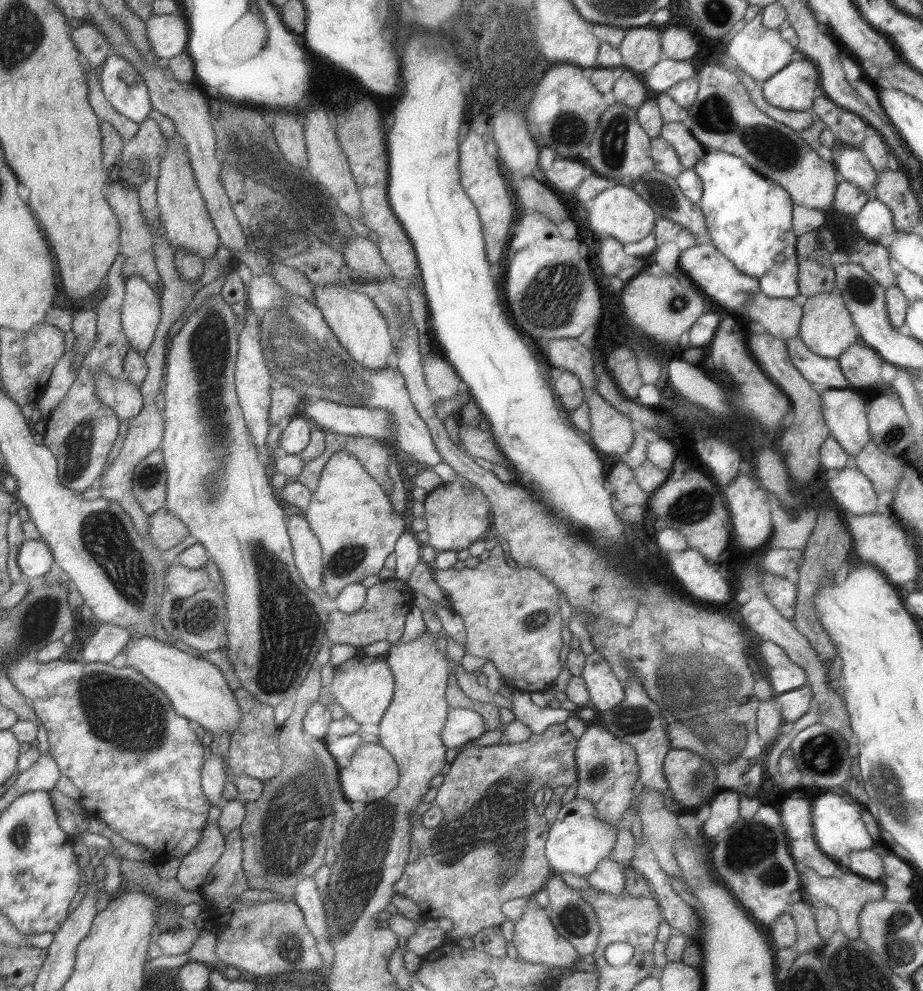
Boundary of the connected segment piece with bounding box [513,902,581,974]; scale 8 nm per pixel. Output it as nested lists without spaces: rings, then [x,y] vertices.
[[[529,902],[525,906],[519,922],[515,922],[513,946],[517,950],[519,960],[531,962],[531,964],[547,964],[551,968],[559,968],[563,974],[575,972],[575,960],[581,958],[577,954],[577,950],[571,946],[571,942],[567,942],[563,936],[559,936],[559,932],[555,930],[555,926],[549,920],[549,914],[543,908],[539,908],[539,904],[535,904],[535,902]]]

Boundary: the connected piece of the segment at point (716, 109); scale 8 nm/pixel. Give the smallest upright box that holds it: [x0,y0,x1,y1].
[689,66,835,210]

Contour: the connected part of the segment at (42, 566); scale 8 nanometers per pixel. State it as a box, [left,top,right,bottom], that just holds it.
[17,540,55,580]

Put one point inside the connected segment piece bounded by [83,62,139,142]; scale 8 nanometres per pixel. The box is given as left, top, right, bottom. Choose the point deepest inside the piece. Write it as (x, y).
(103, 110)

